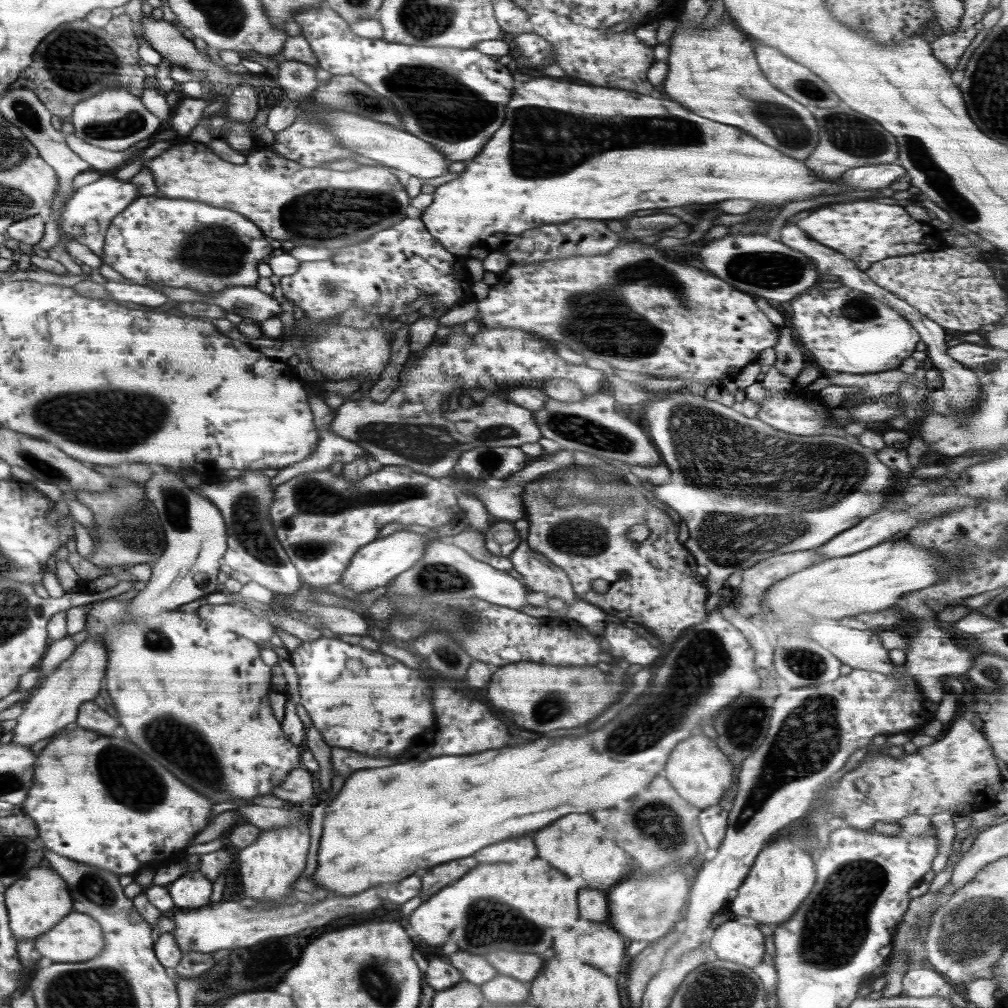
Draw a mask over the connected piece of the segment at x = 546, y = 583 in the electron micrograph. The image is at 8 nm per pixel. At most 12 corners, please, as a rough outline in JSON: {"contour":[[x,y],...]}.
{"contour":[[512,521],[512,572],[533,592],[577,599],[567,574],[527,543],[529,522]]}

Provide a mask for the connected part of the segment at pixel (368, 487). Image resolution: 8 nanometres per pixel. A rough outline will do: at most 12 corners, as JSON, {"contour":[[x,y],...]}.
{"contour":[[330,468],[274,490],[269,515],[306,588],[339,582],[390,522],[440,528],[448,478]]}

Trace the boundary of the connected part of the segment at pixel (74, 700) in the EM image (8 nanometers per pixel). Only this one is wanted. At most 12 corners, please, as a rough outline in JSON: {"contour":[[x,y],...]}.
{"contour":[[87,637],[30,692],[8,739],[31,746],[79,716],[107,674]]}

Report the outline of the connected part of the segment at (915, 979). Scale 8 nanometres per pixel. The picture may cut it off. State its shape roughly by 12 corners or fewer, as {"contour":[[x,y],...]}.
{"contour":[[925,967],[903,974],[902,994],[942,996],[957,1002],[948,980]]}

